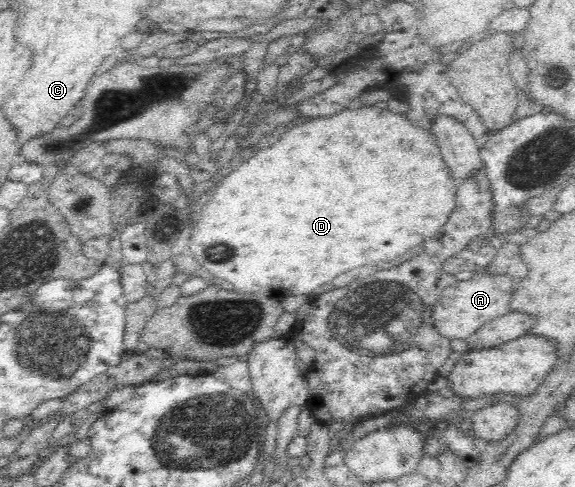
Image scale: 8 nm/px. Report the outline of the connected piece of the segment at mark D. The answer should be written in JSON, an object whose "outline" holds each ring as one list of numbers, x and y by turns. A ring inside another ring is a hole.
{"outline":[[360,105,360,106,359,106,359,107,354,107,354,108,353,108,353,109,352,109,352,108,349,108,349,107,348,107,348,108,346,108,346,109,343,109,343,110,342,110,342,111,339,111,339,112,338,112,338,113,335,113,335,114,334,114,334,115,329,115,329,116,328,116,328,117,319,117,319,118,313,118,313,119,312,119,312,120,301,120,301,121,299,121,299,122,297,122,297,123,296,123,296,124,292,124,292,125,291,125,291,127,290,127,290,129,288,129,288,130,286,130,286,131,285,131,285,132,284,132,284,133,283,133,283,134,282,134,282,135,281,135,281,138,280,138,280,141,278,141,278,143,276,143,276,145,272,145,272,147,268,147,268,149,261,149,261,150,260,150,260,151,256,151,256,152,255,152,255,153,256,153,256,155,254,155,254,157,252,157,252,159,250,159,250,161,246,161,246,160,244,160,244,163,242,163,242,161,241,161,241,162,240,162,240,165,235,165,235,169,234,169,234,170,233,170,233,171,232,171,232,172,231,172,231,173,229,173,229,174,228,174,228,175,227,175,227,176,226,176,226,177,223,177,223,178,218,178,218,183,220,183,220,185,218,185,218,183,217,183,217,185,216,185,216,186,215,186,215,187,218,187,218,189,216,189,216,191,214,191,214,199,212,199,212,201,208,201,208,205,206,205,206,207,204,207,204,209,202,209,202,206,201,206,201,207,200,207,200,209,196,209,196,217,195,217,195,219,194,219,194,229,195,229,195,233,194,233,194,234,193,234,193,235,192,235,192,236,191,236,191,237,190,237,190,244,188,244,188,251,189,251,189,252,190,252,190,253,191,253,191,254,192,254,192,255,193,255,193,257,194,257,194,258,195,258,195,259,196,259,196,260,197,260,197,261,198,261,198,264,199,264,199,265,200,265,200,267,201,267,201,268,202,268,202,269,203,269,203,270,204,270,204,271,205,271,205,270,206,270,206,269,208,269,208,272,209,272,209,273,214,273,214,275,216,275,216,277,220,277,220,279,226,279,226,281,228,281,228,283,230,283,230,285,232,285,232,287,234,287,234,289,238,289,238,292,240,292,240,293,244,293,244,291,246,291,246,293,252,293,252,291,256,291,256,293,264,293,264,296,270,296,270,295,272,295,272,297,275,297,275,298,278,298,278,299,279,299,279,298,280,298,280,297,276,297,276,295,282,295,282,297,283,297,283,296,284,296,284,295,290,295,290,296,292,296,292,295,296,295,296,296,299,296,299,295,308,295,308,293,313,293,313,291,314,291,314,289,316,289,316,287,320,287,320,285,322,285,322,286,324,286,324,285,326,285,326,283,328,283,328,284,330,284,330,283,332,283,332,282,333,282,333,280,334,280,334,279,336,279,336,277,338,277,338,275,340,275,340,273,346,273,346,271,352,271,352,269,356,269,356,267,364,267,364,265,376,265,376,266,377,266,377,267,378,267,378,266,379,266,379,265,380,265,380,261,382,261,382,262,383,262,383,263,385,263,385,262,386,262,386,261,390,261,390,259,396,259,396,257,400,257,400,255,404,255,404,253,408,253,408,251,410,251,410,249,414,249,414,247,420,247,420,248,422,248,422,246,423,246,423,244,424,244,424,243,425,243,425,242,426,242,426,241,427,241,427,240,428,240,428,239,429,239,429,238,434,238,434,235,437,235,437,234,438,234,438,233,439,233,439,232,440,232,440,231,441,231,441,229,442,229,442,227,444,227,444,226,446,226,446,223,447,223,447,222,448,222,448,219,449,219,449,218,450,218,450,217,451,217,451,216,452,216,452,215,453,215,453,213,452,213,452,211,454,211,454,207,456,207,456,193,458,193,458,187,456,187,456,181,454,181,454,179,452,179,452,175,450,175,450,171,448,171,448,167,446,167,446,163,444,163,444,159,442,159,442,157,440,157,440,148,439,148,439,147,438,147,438,144,437,144,437,143,436,143,436,138,435,138,435,135,434,135,434,134,433,134,433,133,432,133,432,130,431,130,431,129,430,129,430,130,428,130,428,128,422,128,422,126,418,126,418,124,414,124,414,122,412,122,412,120,410,120,410,118,408,118,408,117,406,117,406,115,405,115,405,114,401,114,401,113,396,113,396,112,394,112,394,111,392,111,392,110,390,110,390,108,388,108,388,107,386,107,386,106,385,106,385,105,374,105,374,106,368,106,368,107,365,107,365,106,361,106,361,105],[216,245,228,245,228,249,230,249,230,251,232,251,232,253,230,253,230,257,226,257,226,259,224,259,224,261,222,261,222,259,218,259,218,261,216,261,216,259,214,259,214,255,212,255,212,253,216,253,216,255,220,255,220,253,218,253,218,251,214,251,214,249,212,249,212,247,216,247]]}

